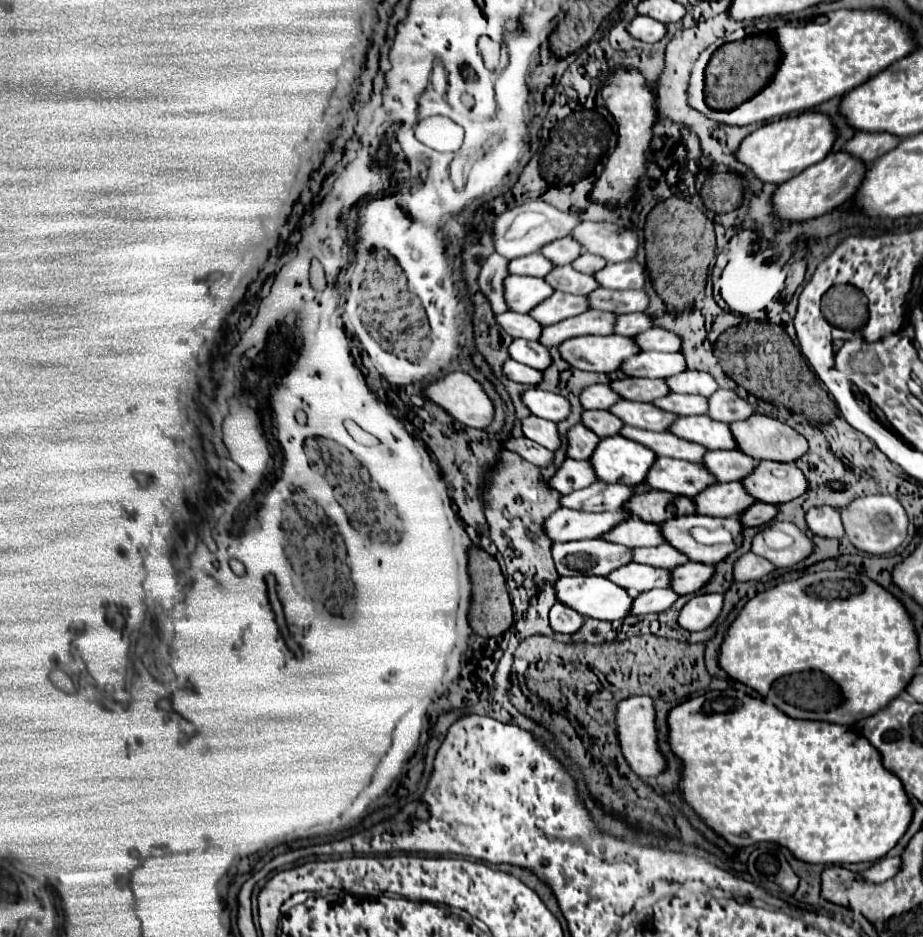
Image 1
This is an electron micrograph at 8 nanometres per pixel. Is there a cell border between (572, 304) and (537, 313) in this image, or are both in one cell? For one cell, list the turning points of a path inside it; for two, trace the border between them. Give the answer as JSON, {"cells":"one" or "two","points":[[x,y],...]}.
{"cells":"one","points":[[555,304]]}

